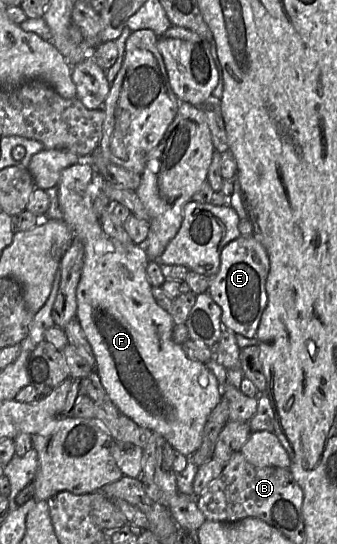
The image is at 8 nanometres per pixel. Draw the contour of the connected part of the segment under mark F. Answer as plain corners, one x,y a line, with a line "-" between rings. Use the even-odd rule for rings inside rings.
82,160
62,170
57,185
63,220
84,247
83,268
76,289
76,317
92,348
96,372
108,398
137,425
162,436
174,450
191,457
201,446
206,422
221,400
221,387
206,364
190,358
183,346
173,341
175,324
168,311
160,307
152,295
146,271
149,258
143,246
123,244
104,232
93,206
95,184
99,179
93,165
88,160

